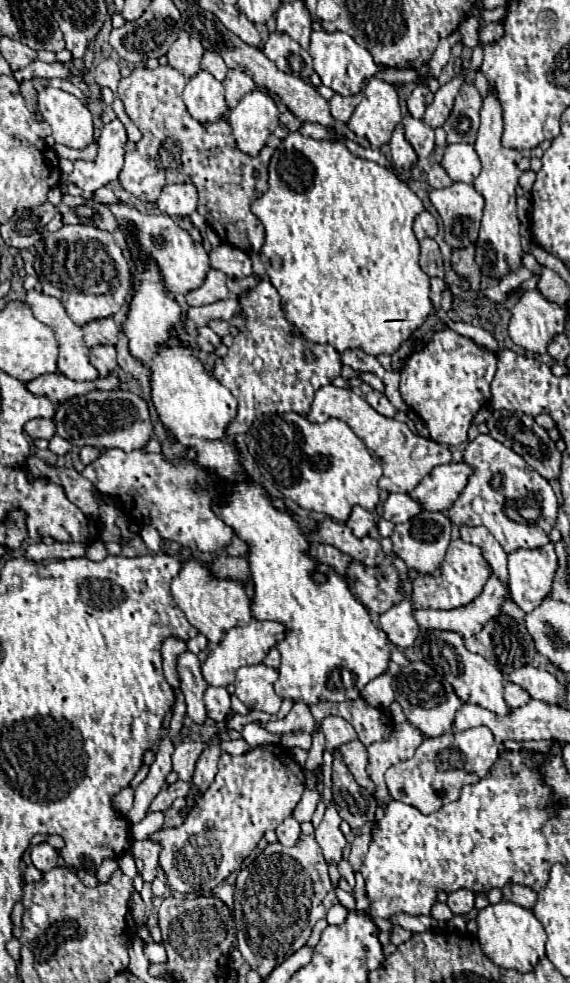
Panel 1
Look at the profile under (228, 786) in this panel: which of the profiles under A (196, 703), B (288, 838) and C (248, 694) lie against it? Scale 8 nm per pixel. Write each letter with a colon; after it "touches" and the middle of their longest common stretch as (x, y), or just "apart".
A: apart
B: touches (283, 820)
C: apart

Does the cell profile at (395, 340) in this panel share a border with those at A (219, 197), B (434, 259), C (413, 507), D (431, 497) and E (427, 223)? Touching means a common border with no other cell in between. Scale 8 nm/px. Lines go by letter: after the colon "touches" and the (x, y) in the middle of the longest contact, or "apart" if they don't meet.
A: touches (257, 198)
B: touches (418, 261)
C: apart
D: apart
E: touches (412, 226)

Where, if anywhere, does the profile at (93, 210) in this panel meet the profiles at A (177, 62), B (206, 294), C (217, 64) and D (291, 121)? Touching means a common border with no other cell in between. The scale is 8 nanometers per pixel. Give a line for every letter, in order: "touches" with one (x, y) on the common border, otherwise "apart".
A: apart
B: apart
C: apart
D: apart

